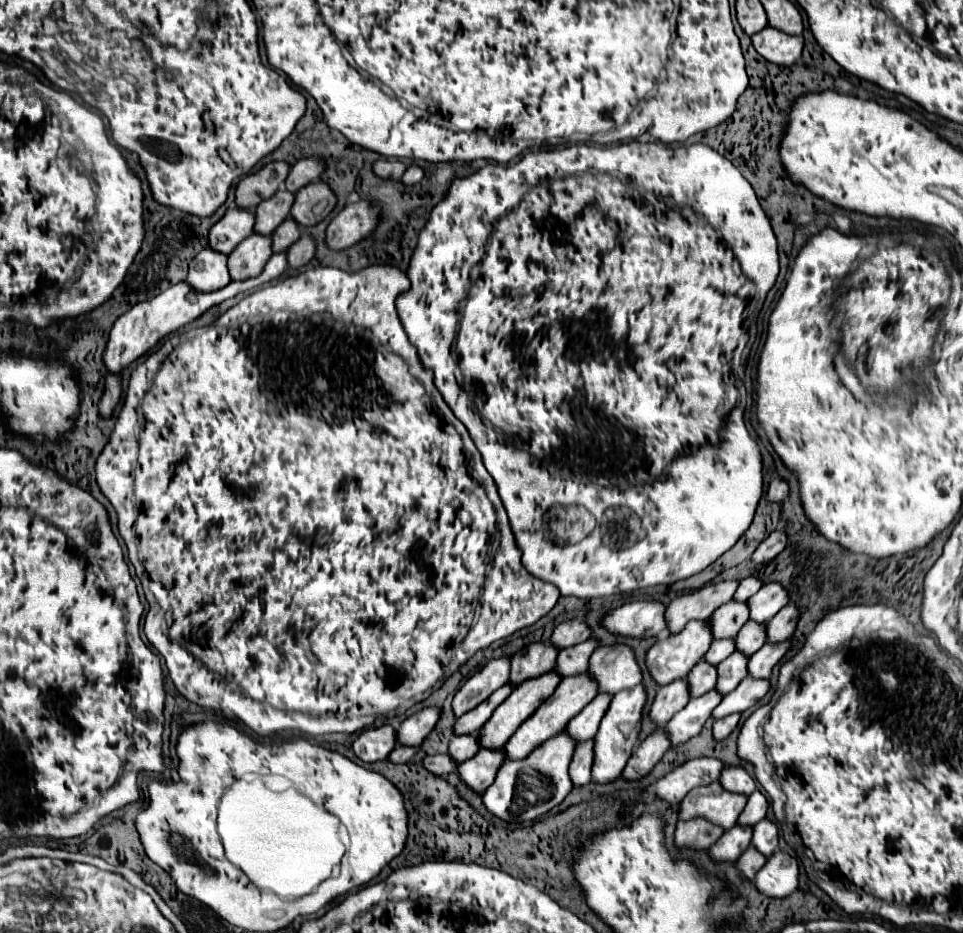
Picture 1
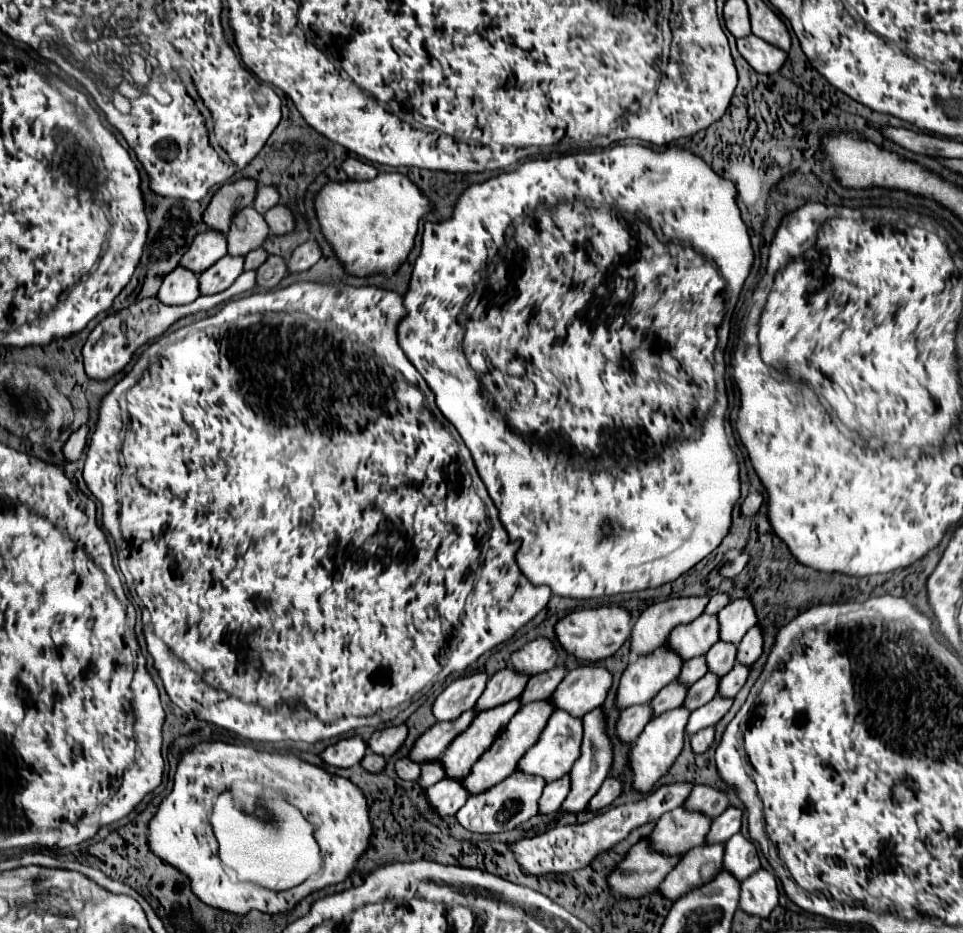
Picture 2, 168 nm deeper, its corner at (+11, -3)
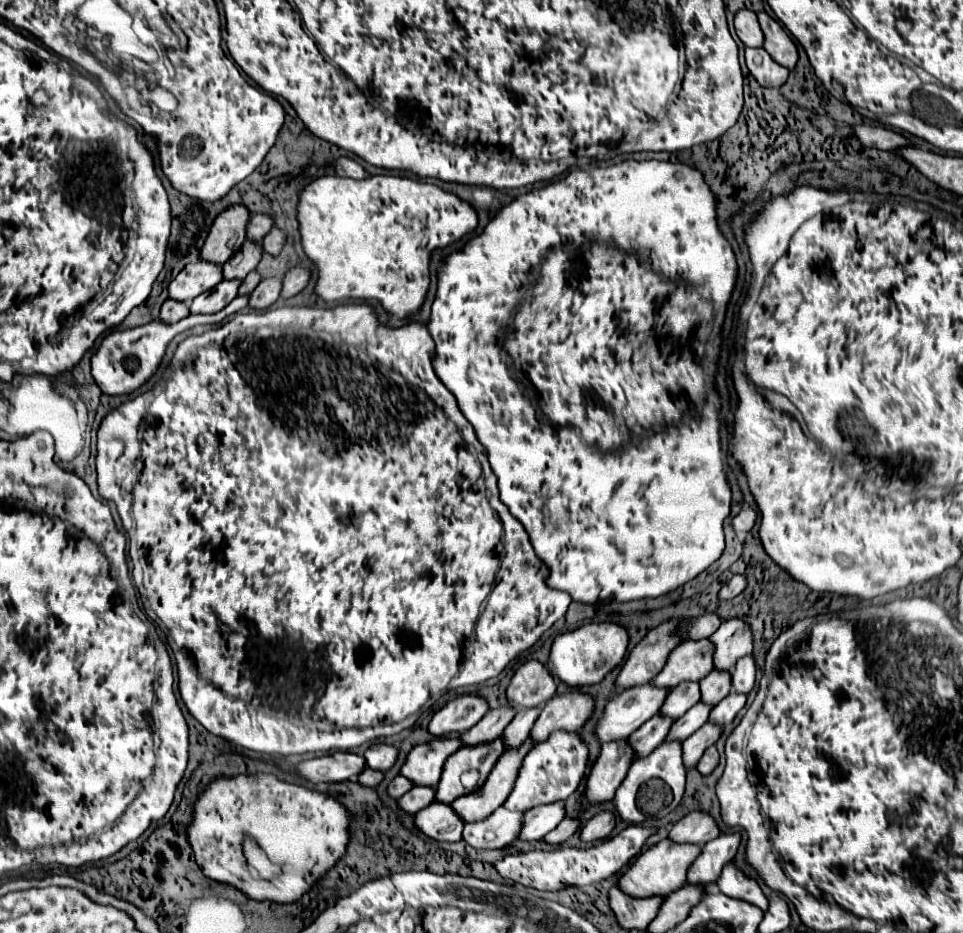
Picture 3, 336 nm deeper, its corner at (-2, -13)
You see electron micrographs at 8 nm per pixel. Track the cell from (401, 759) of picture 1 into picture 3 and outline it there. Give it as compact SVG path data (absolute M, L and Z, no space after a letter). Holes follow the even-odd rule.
M363 769L363 773L359 773L357 783L361 783L363 787L377 787L383 781L383 773L373 771L373 769Z

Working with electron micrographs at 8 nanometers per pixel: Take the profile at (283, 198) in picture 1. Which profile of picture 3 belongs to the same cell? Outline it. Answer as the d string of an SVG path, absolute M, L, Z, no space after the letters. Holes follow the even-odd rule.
M243 243L243 247L223 265L223 279L245 279L261 259L261 245L259 243Z

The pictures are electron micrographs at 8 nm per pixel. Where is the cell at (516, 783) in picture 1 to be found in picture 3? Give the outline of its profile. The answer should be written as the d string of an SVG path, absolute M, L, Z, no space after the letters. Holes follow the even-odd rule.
M499 807L487 819L467 823L463 827L463 841L475 849L503 849L517 839L521 817L523 813Z

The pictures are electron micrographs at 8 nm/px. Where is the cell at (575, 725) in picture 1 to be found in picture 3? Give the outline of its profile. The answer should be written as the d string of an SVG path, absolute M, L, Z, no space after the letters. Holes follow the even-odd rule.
M555 731L547 741L533 747L523 757L523 767L519 767L519 775L515 779L515 787L503 807L509 811L527 811L537 805L547 805L555 801L565 801L579 787L587 767L587 747L579 739L579 733Z

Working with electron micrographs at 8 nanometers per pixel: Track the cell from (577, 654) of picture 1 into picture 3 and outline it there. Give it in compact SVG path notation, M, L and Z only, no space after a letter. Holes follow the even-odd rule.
M535 707L535 709L521 709L521 711L517 711L517 715L511 719L511 723L503 731L505 751L523 745L523 741L529 737L529 731L531 731L539 711L541 711L541 707L539 709Z

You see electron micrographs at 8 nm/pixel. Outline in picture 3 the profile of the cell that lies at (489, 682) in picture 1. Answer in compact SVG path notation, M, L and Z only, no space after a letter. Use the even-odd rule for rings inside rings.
M457 697L433 715L427 731L435 737L445 737L449 733L465 733L487 713L487 709L487 701L481 697Z

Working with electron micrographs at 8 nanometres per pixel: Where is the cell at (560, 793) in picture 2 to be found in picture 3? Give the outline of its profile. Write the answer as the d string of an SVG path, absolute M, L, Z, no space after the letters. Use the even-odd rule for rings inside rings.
M563 803L539 805L523 815L523 831L519 831L519 841L537 841L555 829L565 817Z

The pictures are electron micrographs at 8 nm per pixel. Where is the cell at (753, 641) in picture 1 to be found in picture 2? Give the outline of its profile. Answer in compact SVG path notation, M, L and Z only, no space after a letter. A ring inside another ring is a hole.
M718 641L716 645L712 645L710 651L706 653L708 671L712 671L720 677L726 675L736 663L736 657L734 657L736 651L738 651L736 645L730 645L730 643L724 643L724 641Z

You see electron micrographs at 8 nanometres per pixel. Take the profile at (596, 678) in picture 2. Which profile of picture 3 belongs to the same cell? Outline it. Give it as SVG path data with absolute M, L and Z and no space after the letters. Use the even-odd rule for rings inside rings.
M563 693L545 703L529 739L543 743L553 731L579 731L593 711L593 699L583 693Z

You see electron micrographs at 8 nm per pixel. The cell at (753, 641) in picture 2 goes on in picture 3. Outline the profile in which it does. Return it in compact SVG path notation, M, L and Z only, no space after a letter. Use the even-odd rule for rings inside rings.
M745 655L735 665L735 673L731 673L731 685L737 693L749 693L755 685L755 661L753 655Z

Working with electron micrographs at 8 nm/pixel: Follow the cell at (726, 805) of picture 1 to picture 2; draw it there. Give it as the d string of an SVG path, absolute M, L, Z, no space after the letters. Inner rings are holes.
M680 805L678 809L672 809L658 819L650 839L654 843L654 849L668 855L680 855L692 847L702 845L706 841L710 825L712 817L690 813L690 809Z

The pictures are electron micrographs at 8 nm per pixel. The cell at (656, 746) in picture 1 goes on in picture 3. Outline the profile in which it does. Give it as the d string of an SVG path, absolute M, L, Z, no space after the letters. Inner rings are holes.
M603 811L599 815L595 815L583 829L581 829L581 841L583 843L595 843L601 841L605 837L609 837L609 833L613 831L615 819L609 811Z

